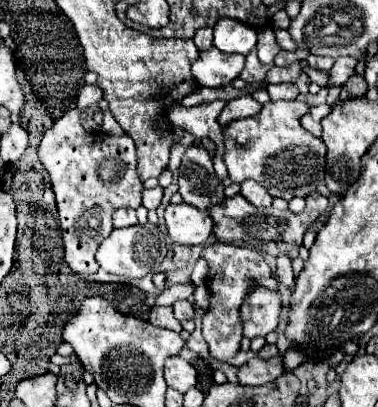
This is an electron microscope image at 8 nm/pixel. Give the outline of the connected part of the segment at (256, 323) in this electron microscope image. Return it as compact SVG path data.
M257 287L251 291L241 307L241 321L243 321L243 335L249 339L265 337L267 333L275 331L279 325L281 315L281 293L271 291L265 287Z

